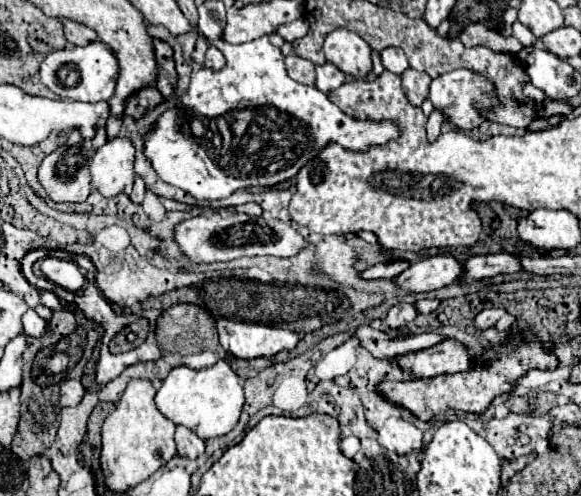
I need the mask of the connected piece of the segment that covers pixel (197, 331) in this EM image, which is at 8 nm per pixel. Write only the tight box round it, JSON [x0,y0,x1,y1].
[155,303,235,381]

